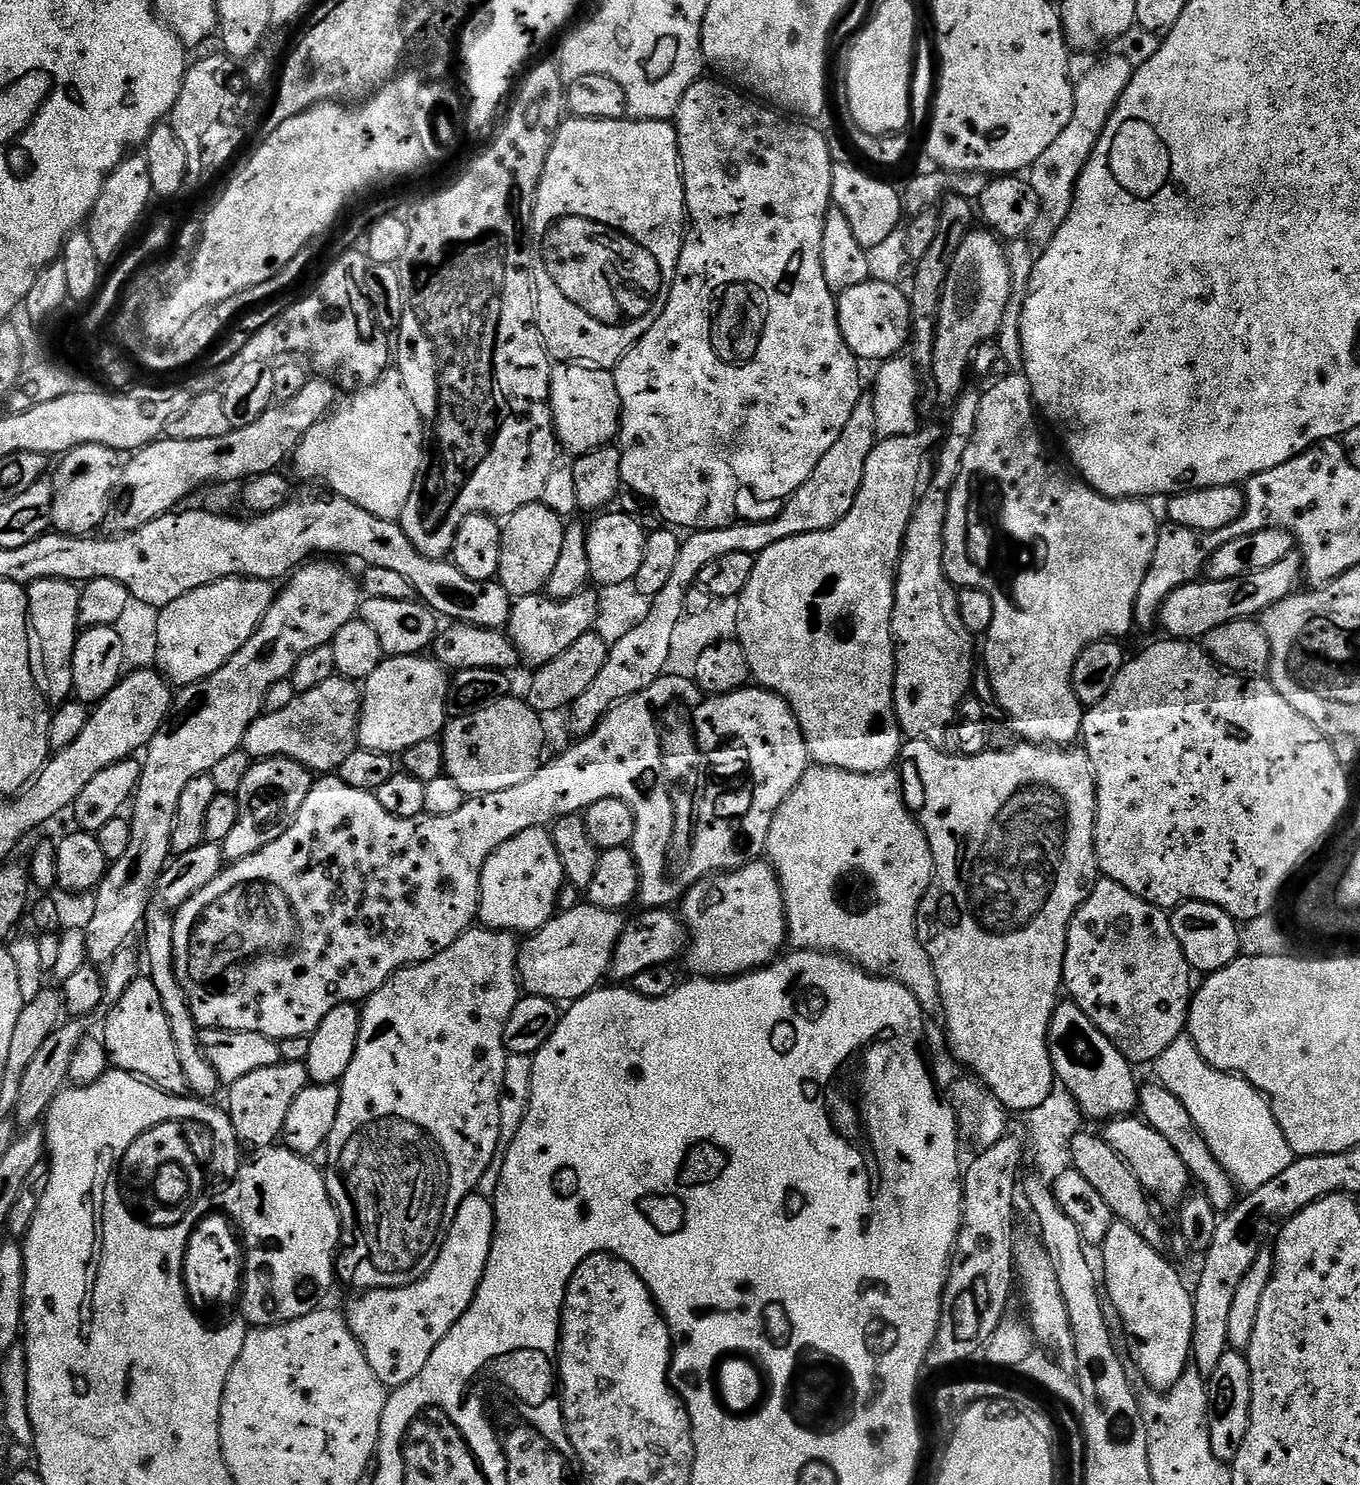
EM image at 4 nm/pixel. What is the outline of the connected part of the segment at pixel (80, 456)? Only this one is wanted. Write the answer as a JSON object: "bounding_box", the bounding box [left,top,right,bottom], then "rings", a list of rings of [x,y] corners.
{"bounding_box":[50,444,118,537],"rings":[[[83,444],[59,457],[60,465],[50,476],[52,506],[50,524],[66,536],[87,537],[96,527],[105,523],[114,500],[114,485],[118,480],[118,454],[101,444]]]}

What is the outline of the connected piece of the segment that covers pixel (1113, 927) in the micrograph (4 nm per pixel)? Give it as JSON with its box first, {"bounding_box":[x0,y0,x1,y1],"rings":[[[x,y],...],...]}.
{"bounding_box":[1062,878,1194,1066],"rings":[[[1103,878],[1097,879],[1094,890],[1086,898],[1084,905],[1074,914],[1074,918],[1068,927],[1062,984],[1066,989],[1067,995],[1068,992],[1072,995],[1069,996],[1071,1003],[1078,1005],[1087,1014],[1090,1022],[1094,1022],[1094,1026],[1098,1026],[1098,1030],[1102,1034],[1106,1034],[1106,1038],[1110,1038],[1110,1042],[1114,1047],[1133,1066],[1140,1066],[1140,1064],[1151,1065],[1162,1054],[1162,1050],[1166,1050],[1166,1046],[1170,1046],[1170,1042],[1174,1042],[1174,1038],[1178,1038],[1185,1031],[1188,1022],[1188,1009],[1194,995],[1192,976],[1194,977],[1194,970],[1186,962],[1186,954],[1182,954],[1182,946],[1178,946],[1178,938],[1174,938],[1174,930],[1172,929],[1169,913],[1163,908],[1156,908],[1150,902],[1130,894],[1130,890],[1126,890],[1126,886],[1118,886],[1118,882]]]}

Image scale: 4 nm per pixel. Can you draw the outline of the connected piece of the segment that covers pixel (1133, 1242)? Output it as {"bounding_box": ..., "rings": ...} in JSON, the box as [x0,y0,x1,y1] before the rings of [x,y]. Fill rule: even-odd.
{"bounding_box":[1102,1219,1194,1390],"rings":[[[1113,1219],[1110,1230],[1106,1234],[1102,1245],[1104,1251],[1104,1272],[1102,1268],[1102,1288],[1106,1293],[1106,1300],[1116,1307],[1120,1315],[1120,1324],[1129,1336],[1128,1352],[1136,1363],[1138,1371],[1144,1375],[1147,1387],[1152,1390],[1167,1390],[1173,1388],[1182,1378],[1184,1372],[1189,1371],[1192,1355],[1192,1335],[1194,1334],[1194,1302],[1193,1293],[1184,1285],[1184,1280],[1172,1269],[1172,1264],[1163,1255],[1161,1249],[1150,1246],[1138,1230],[1126,1226],[1126,1222]]]}

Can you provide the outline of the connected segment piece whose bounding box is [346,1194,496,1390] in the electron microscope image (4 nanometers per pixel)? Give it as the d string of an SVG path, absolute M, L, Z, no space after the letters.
M473 1194L465 1198L462 1206L458 1206L458 1214L454 1214L454 1222L450 1226L444 1245L424 1279L408 1284L404 1288L374 1288L365 1291L349 1308L346 1308L346 1319L354 1338L362 1346L366 1354L366 1362L370 1362L370 1370L384 1383L385 1389L401 1388L410 1378L418 1378L422 1374L422 1366L430 1362L430 1354L450 1334L450 1330L466 1314L466 1310L474 1302L478 1286L482 1282L482 1274L486 1270L486 1262L490 1258L490 1246L496 1229L496 1210L489 1197Z

